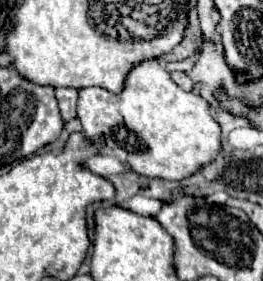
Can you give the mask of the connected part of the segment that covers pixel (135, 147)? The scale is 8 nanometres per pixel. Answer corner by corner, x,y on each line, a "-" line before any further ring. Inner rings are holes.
156,58
132,68
126,76
126,88
120,94
98,86
82,88
78,118
88,138
106,140
100,154
130,162
136,174
150,178
184,180
214,162
222,146
220,124
212,116
210,104
202,96
182,90

